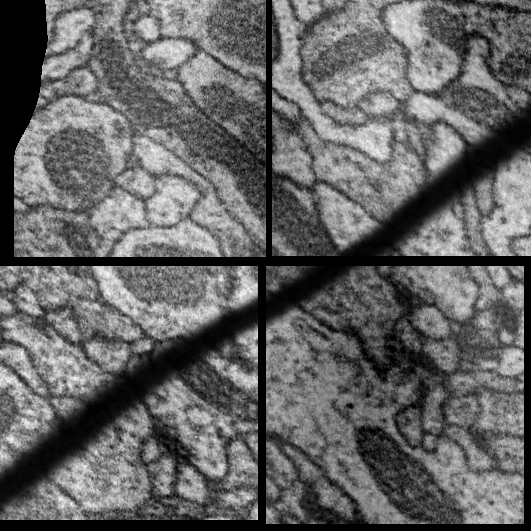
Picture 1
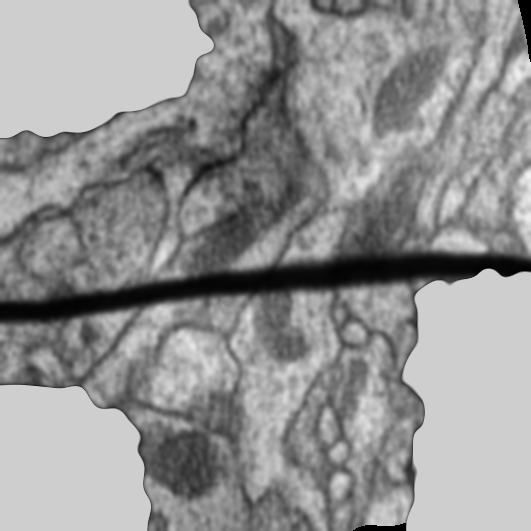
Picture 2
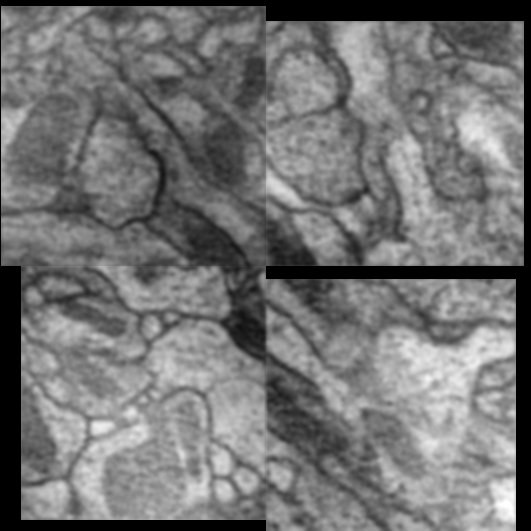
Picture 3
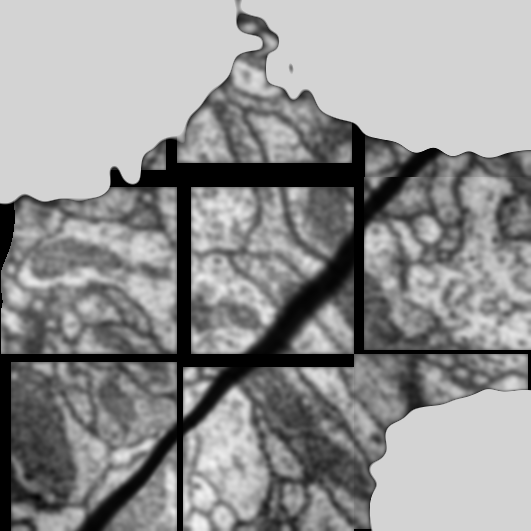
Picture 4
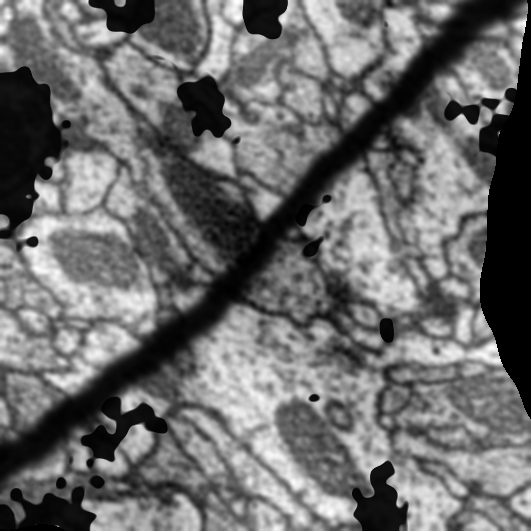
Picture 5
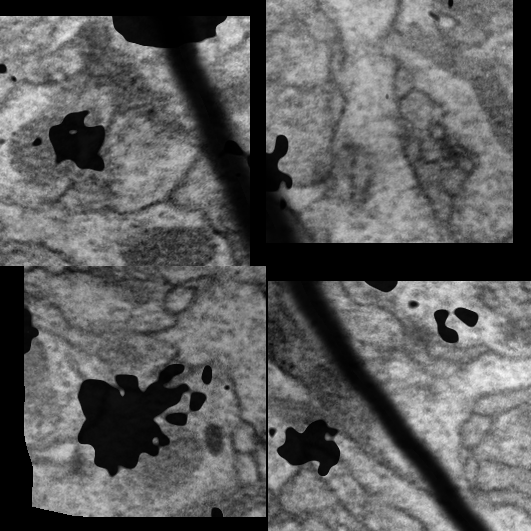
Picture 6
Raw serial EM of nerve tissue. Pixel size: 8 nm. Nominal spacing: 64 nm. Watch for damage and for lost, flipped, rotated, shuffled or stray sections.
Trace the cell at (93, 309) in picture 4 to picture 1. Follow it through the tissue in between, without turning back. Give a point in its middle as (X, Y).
(65, 322)

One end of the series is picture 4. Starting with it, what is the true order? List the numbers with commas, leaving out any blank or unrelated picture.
4, 3, 2, 6, 5, 1

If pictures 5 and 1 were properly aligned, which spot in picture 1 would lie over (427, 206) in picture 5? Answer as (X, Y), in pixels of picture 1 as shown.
(505, 209)

